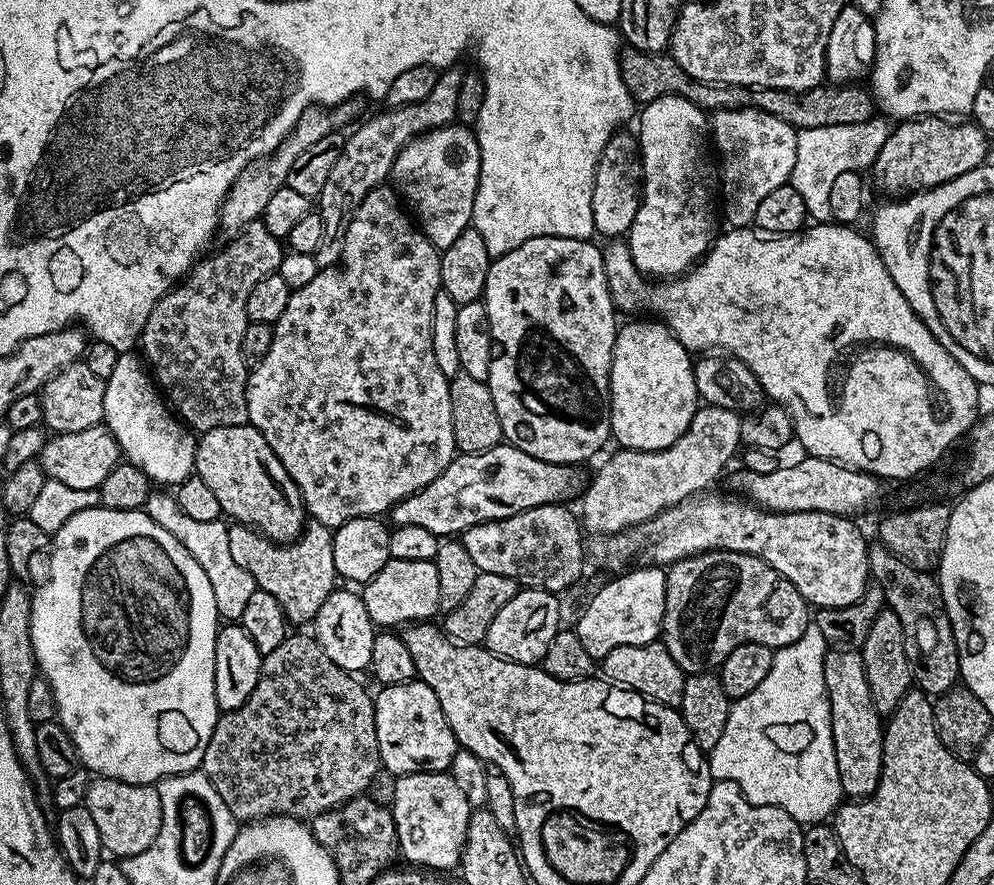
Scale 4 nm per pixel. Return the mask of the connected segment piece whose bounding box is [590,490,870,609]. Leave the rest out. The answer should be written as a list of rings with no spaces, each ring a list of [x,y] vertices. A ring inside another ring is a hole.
[[[712,490],[707,494],[697,495],[693,499],[683,500],[673,508],[665,508],[654,519],[647,520],[645,524],[635,524],[632,528],[609,536],[596,536],[593,544],[592,541],[590,544],[591,559],[593,556],[604,568],[620,570],[631,565],[633,563],[631,560],[639,552],[648,552],[649,558],[652,559],[649,561],[656,566],[671,566],[680,560],[697,556],[700,552],[713,552],[714,550],[741,552],[762,557],[771,568],[778,570],[778,574],[782,574],[796,587],[798,594],[802,594],[802,598],[808,601],[809,605],[817,609],[850,606],[850,602],[858,602],[858,598],[862,598],[862,594],[870,583],[869,541],[864,540],[855,519],[825,512],[770,512],[739,495],[736,495],[737,497],[723,496],[722,493],[716,491]]]

